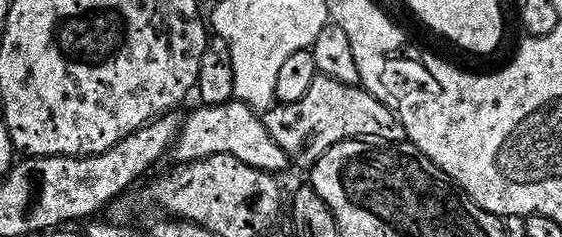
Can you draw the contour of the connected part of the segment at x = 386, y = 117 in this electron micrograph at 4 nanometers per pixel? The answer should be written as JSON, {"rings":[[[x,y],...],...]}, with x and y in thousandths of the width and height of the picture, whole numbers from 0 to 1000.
{"rings":[[[566,312],[543,405],[521,435],[514,485],[498,443],[488,443],[470,473],[468,515],[475,561],[509,646],[523,646],[534,620],[559,620],[559,641],[569,646],[617,586],[721,586],[721,544],[701,456],[667,414],[648,363],[607,350],[578,312]]]}

